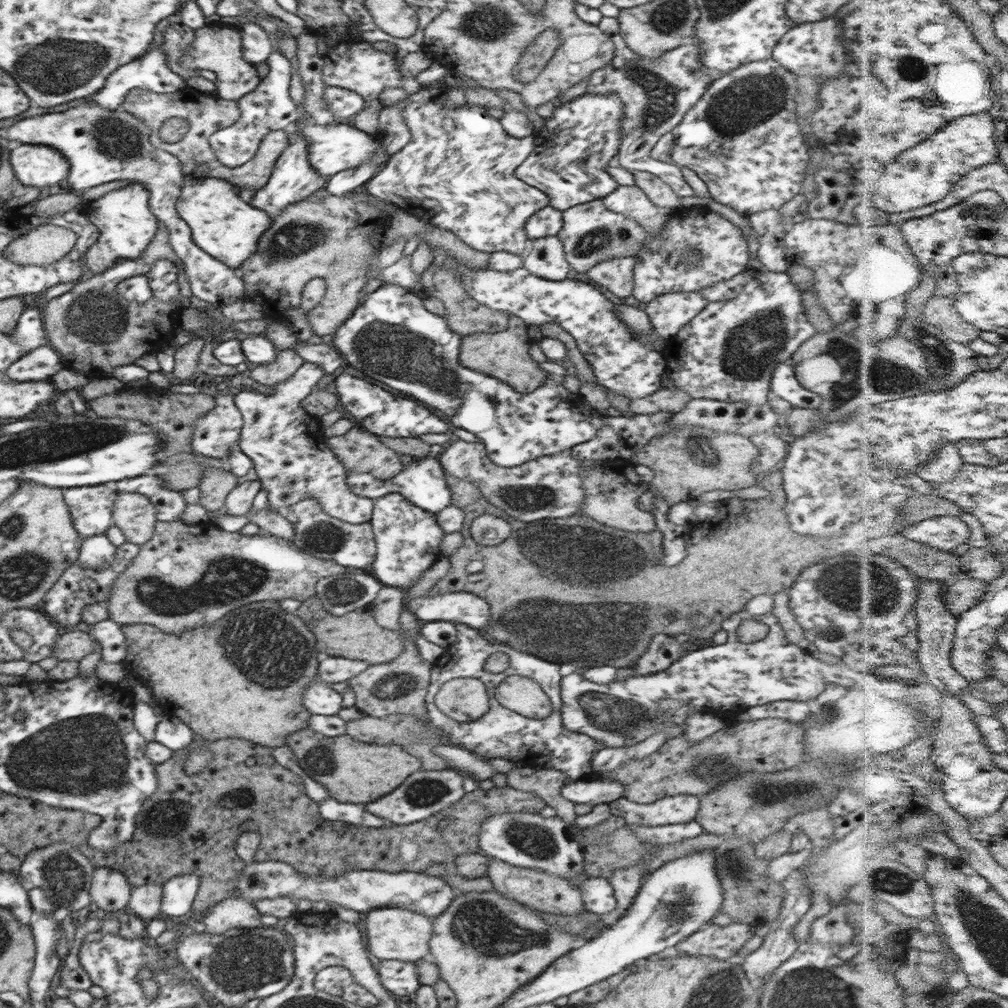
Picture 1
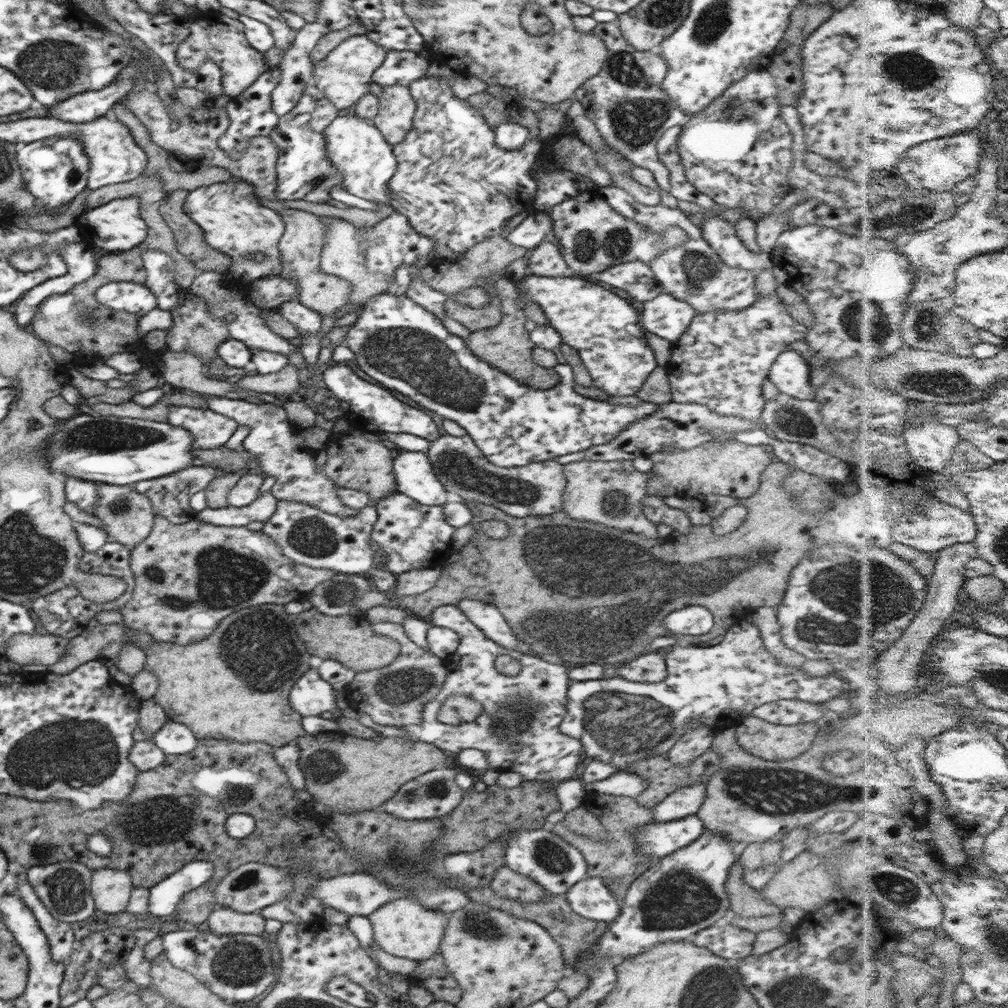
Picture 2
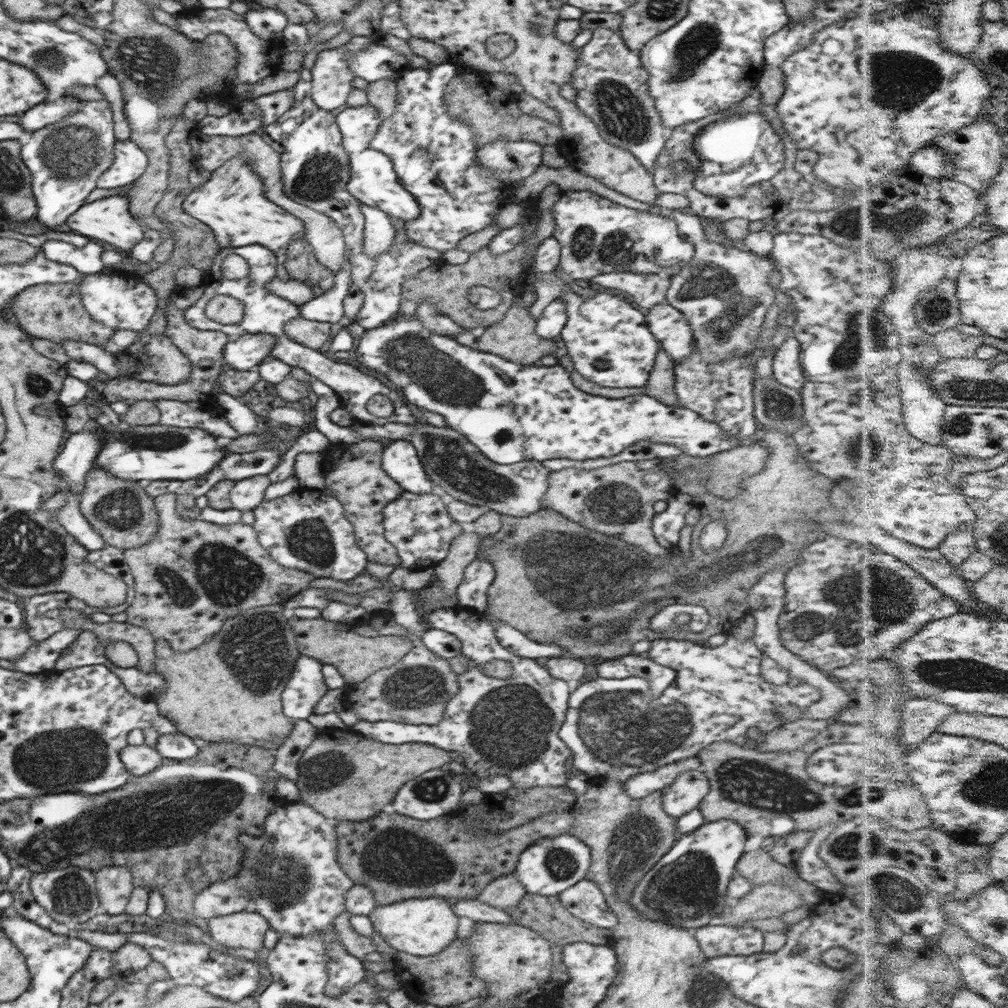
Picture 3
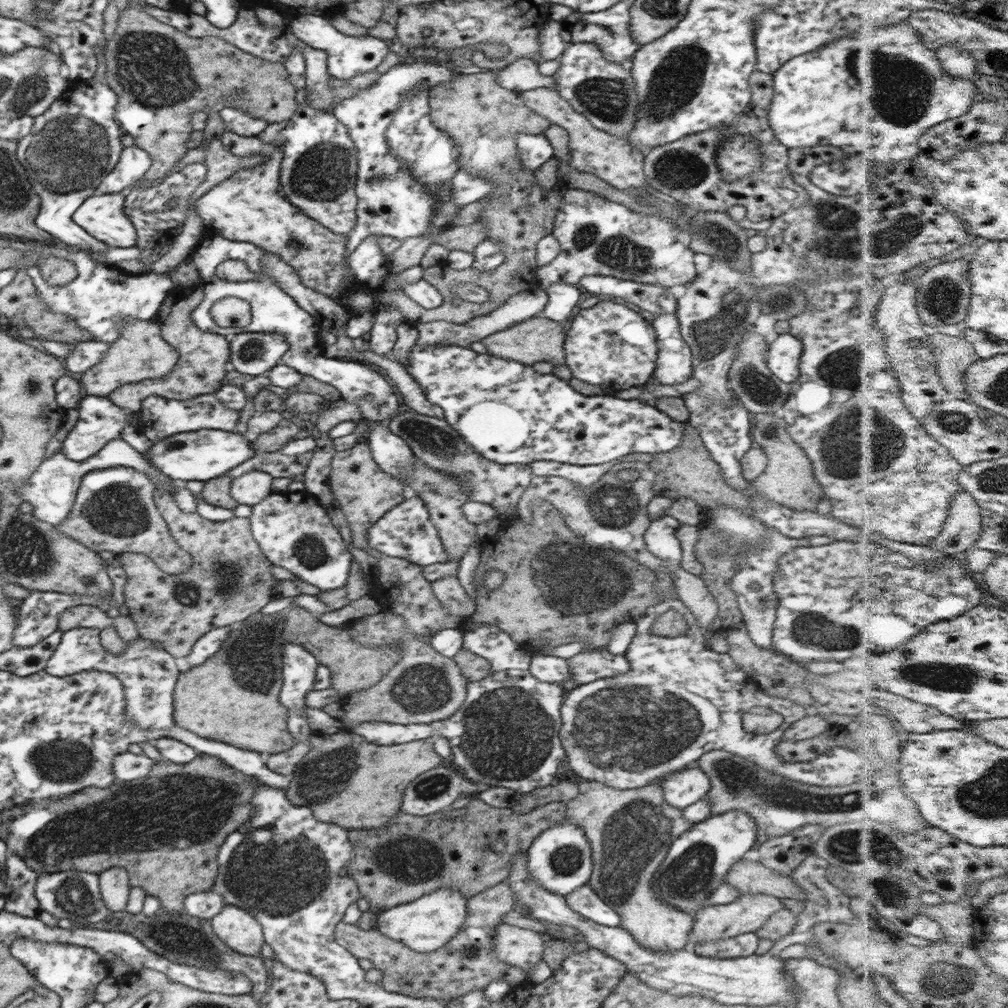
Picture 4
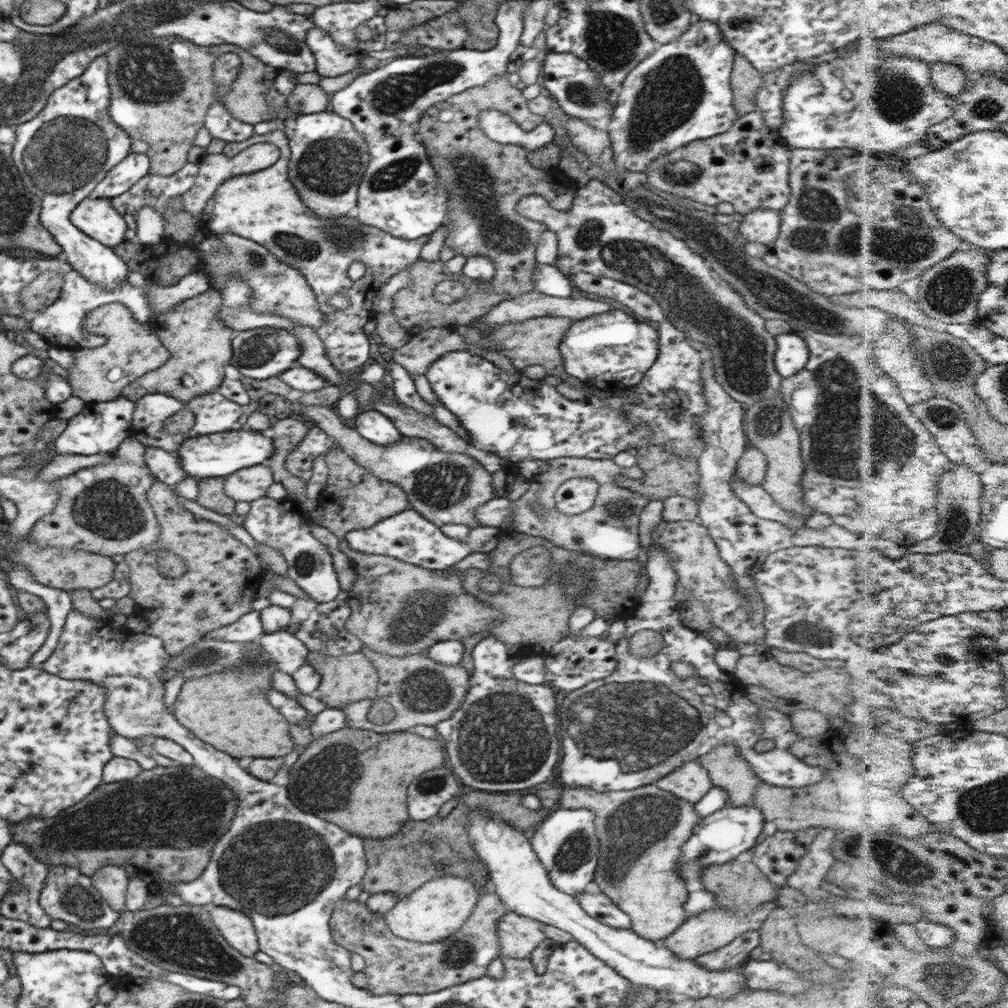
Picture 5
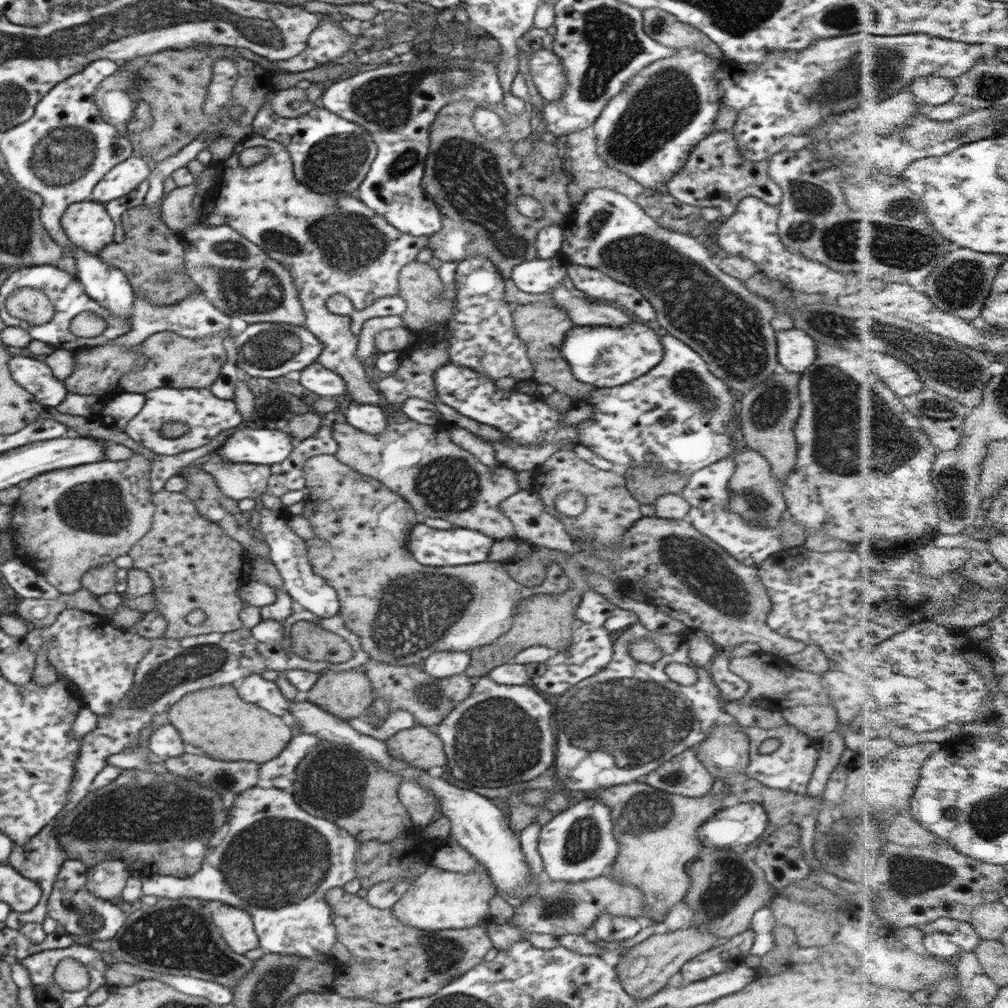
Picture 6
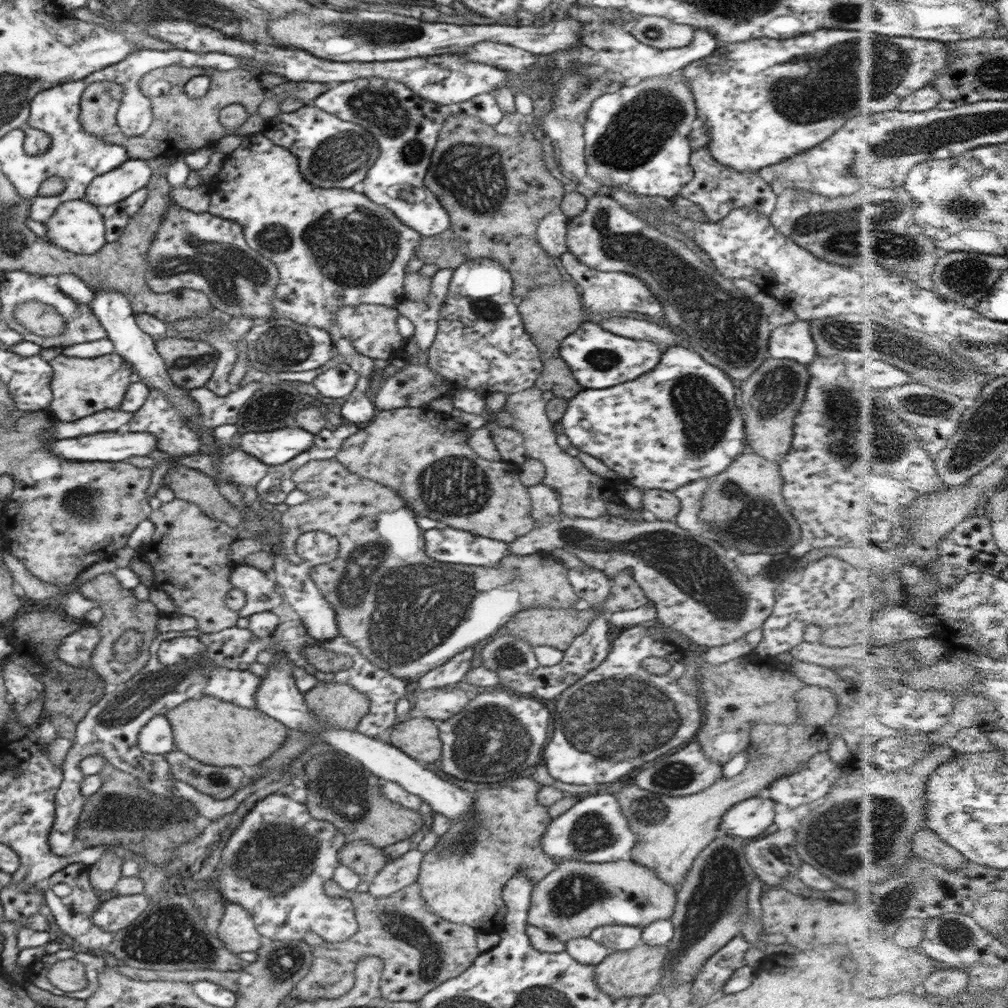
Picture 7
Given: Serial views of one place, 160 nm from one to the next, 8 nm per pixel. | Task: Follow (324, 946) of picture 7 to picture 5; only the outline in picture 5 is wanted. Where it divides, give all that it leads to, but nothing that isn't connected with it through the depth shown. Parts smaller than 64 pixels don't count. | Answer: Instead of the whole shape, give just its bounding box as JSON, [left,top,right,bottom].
[328,889,506,997]

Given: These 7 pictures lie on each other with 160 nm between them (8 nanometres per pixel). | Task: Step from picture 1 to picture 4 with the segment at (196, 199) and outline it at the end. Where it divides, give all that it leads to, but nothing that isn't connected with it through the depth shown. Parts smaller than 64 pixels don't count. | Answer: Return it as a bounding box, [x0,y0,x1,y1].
[194,130,361,310]

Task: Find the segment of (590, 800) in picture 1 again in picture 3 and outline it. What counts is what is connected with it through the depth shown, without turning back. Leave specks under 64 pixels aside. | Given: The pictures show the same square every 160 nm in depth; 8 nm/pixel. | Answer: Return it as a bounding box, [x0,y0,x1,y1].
[621,756,700,798]

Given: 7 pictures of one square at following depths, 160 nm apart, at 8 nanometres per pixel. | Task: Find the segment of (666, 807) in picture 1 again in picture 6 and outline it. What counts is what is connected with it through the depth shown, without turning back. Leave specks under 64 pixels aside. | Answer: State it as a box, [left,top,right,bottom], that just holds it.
[642,749,714,797]

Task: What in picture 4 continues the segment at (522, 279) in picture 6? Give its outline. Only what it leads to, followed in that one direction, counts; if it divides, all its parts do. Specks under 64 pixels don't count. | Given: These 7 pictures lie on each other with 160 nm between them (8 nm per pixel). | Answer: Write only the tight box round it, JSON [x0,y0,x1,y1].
[539,283,579,322]

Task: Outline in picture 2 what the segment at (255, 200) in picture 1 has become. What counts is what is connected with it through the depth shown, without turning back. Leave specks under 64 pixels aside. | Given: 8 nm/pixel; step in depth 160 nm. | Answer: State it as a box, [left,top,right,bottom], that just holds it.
[268,85,342,203]

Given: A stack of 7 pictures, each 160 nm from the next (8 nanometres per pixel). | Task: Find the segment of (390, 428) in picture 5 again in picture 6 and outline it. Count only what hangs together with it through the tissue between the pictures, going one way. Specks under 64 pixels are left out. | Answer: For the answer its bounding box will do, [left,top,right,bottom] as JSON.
[343,401,386,434]

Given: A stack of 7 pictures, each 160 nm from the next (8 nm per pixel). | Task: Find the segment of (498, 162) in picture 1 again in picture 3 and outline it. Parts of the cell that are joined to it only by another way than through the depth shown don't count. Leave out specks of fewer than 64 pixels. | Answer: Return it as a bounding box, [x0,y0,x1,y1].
[370,62,520,252]

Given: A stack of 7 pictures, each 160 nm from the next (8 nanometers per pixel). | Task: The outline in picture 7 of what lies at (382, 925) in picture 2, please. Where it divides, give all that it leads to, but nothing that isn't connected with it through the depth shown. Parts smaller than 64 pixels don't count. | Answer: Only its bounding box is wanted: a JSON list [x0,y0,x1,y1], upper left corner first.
[416,777,554,933]

